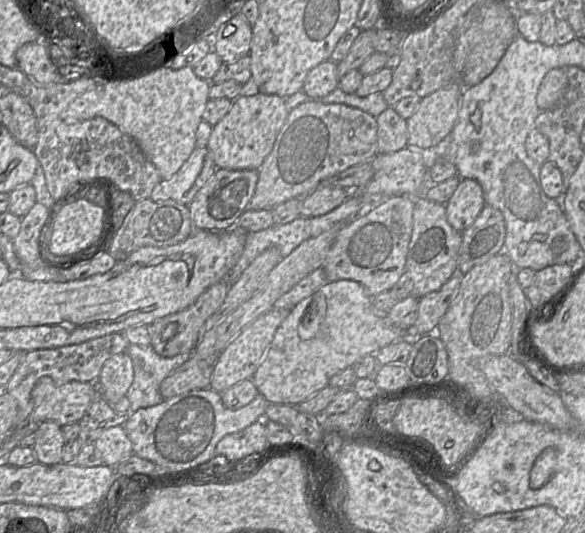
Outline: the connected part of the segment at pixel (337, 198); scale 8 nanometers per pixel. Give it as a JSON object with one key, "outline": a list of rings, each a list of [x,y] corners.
{"outline":[[[337,186],[316,187],[303,197],[300,216],[318,217],[341,205],[348,197],[348,191]]]}

